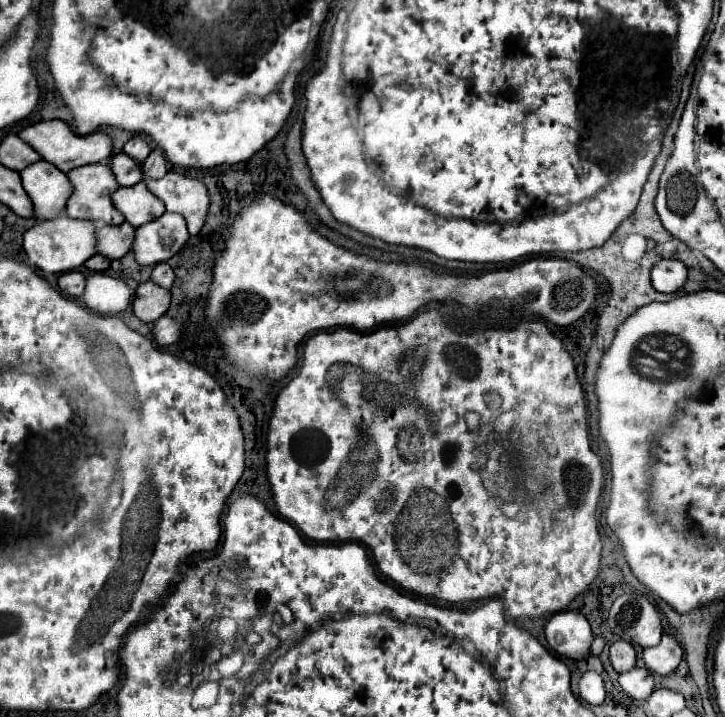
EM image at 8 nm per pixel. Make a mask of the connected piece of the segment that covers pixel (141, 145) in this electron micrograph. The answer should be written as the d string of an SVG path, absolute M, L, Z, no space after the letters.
M136 135L136 137L132 137L126 145L124 145L124 153L126 155L130 155L130 157L134 157L136 161L144 161L146 157L148 157L148 153L150 153L150 143L144 139L144 137L140 137L140 135Z

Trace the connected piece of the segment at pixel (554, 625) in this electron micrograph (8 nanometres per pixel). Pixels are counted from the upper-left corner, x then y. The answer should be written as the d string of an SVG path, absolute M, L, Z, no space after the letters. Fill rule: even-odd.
M560 611L546 623L546 641L562 657L580 661L590 653L592 629L586 617L578 611Z

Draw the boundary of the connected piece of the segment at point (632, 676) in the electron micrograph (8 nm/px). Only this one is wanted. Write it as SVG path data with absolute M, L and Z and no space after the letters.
M634 667L632 671L620 673L618 683L624 689L624 693L632 699L648 699L654 691L654 677L644 667Z

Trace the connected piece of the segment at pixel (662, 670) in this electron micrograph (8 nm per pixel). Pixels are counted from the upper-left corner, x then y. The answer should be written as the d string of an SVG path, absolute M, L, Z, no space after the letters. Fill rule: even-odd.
M664 633L662 641L656 647L644 649L644 663L650 671L656 671L660 675L668 675L680 665L682 655L684 655L684 651L682 651L680 643L672 635Z

